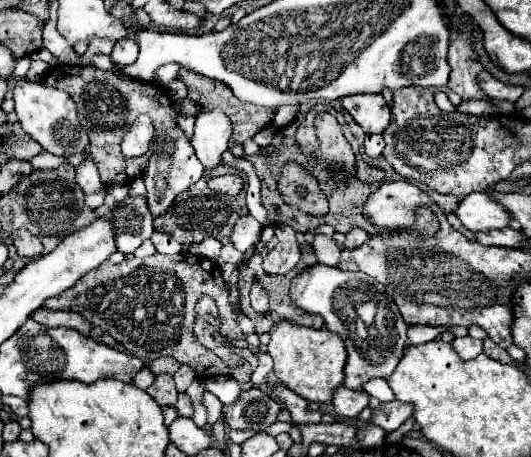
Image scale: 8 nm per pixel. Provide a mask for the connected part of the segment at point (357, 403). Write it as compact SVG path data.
M338 386L332 396L332 406L334 412L342 418L356 418L362 412L362 408L368 406L368 400L370 396L366 392L354 392L350 388Z

